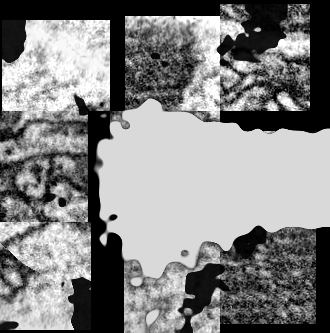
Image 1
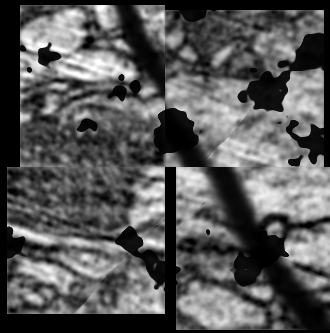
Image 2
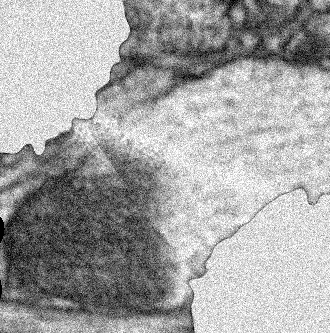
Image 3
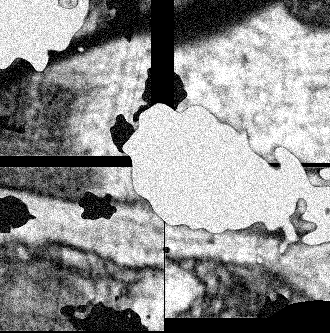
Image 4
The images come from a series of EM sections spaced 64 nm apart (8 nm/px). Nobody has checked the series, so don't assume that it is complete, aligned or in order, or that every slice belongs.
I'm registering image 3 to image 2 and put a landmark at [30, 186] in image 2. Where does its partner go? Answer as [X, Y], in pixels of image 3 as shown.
[75, 263]

